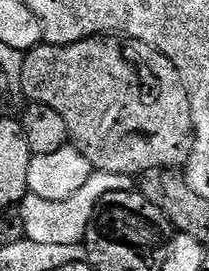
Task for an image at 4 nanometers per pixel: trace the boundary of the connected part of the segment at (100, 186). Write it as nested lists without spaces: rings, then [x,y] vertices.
[[[95,171],[88,179],[88,183],[84,183],[84,187],[80,187],[80,191],[76,191],[76,195],[63,201],[49,201],[48,199],[40,199],[35,193],[27,193],[20,206],[24,231],[26,232],[25,240],[32,243],[83,244],[96,203],[100,203],[100,199],[104,199],[104,195],[115,193],[118,189],[130,189],[131,185],[131,178],[124,175]]]

